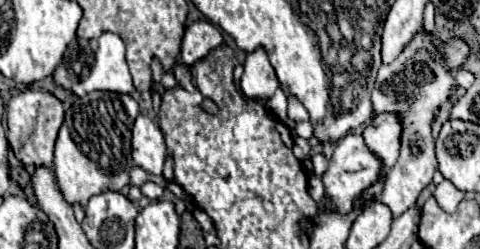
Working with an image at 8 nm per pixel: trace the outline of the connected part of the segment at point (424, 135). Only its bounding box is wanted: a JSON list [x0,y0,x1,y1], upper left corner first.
[372,31,456,217]

